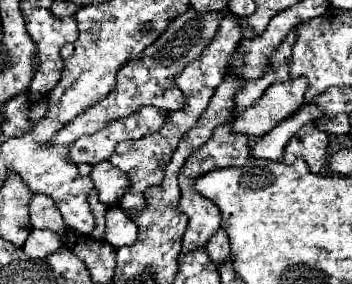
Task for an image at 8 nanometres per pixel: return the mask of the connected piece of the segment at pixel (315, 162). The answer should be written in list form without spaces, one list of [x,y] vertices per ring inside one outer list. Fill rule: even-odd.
[[[308,123],[290,139],[282,161],[290,165],[296,161],[296,157],[302,157],[312,173],[320,173],[322,167],[326,165],[326,147],[328,147],[328,135],[316,129],[316,125]]]

